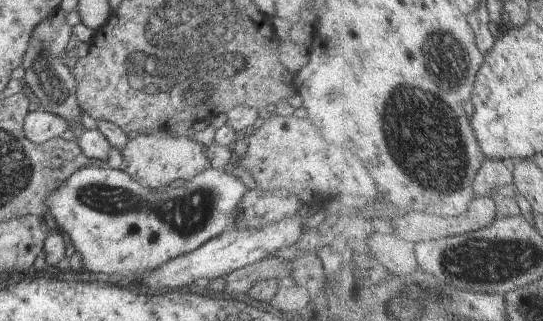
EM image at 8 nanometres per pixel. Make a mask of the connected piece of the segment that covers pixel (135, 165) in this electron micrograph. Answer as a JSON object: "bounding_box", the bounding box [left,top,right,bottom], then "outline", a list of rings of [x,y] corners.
{"bounding_box":[119,134,209,191],"outline":[[[138,134],[121,152],[122,163],[119,170],[129,175],[137,184],[151,191],[169,187],[173,180],[189,180],[207,170],[209,163],[203,155],[203,145],[189,140],[186,136],[173,137],[168,134],[144,136]]]}

